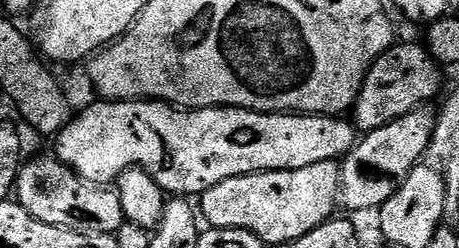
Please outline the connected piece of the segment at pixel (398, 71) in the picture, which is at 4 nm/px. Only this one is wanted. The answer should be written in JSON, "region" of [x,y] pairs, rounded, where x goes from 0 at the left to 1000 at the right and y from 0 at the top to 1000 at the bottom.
{"region":[[[880,169],[847,185],[843,210],[821,234],[802,278],[797,323],[776,395],[771,492],[786,528],[821,524],[893,452],[913,427],[939,415],[941,391],[959,363],[959,294],[963,270],[943,234],[930,181],[904,185],[898,169]]]}

